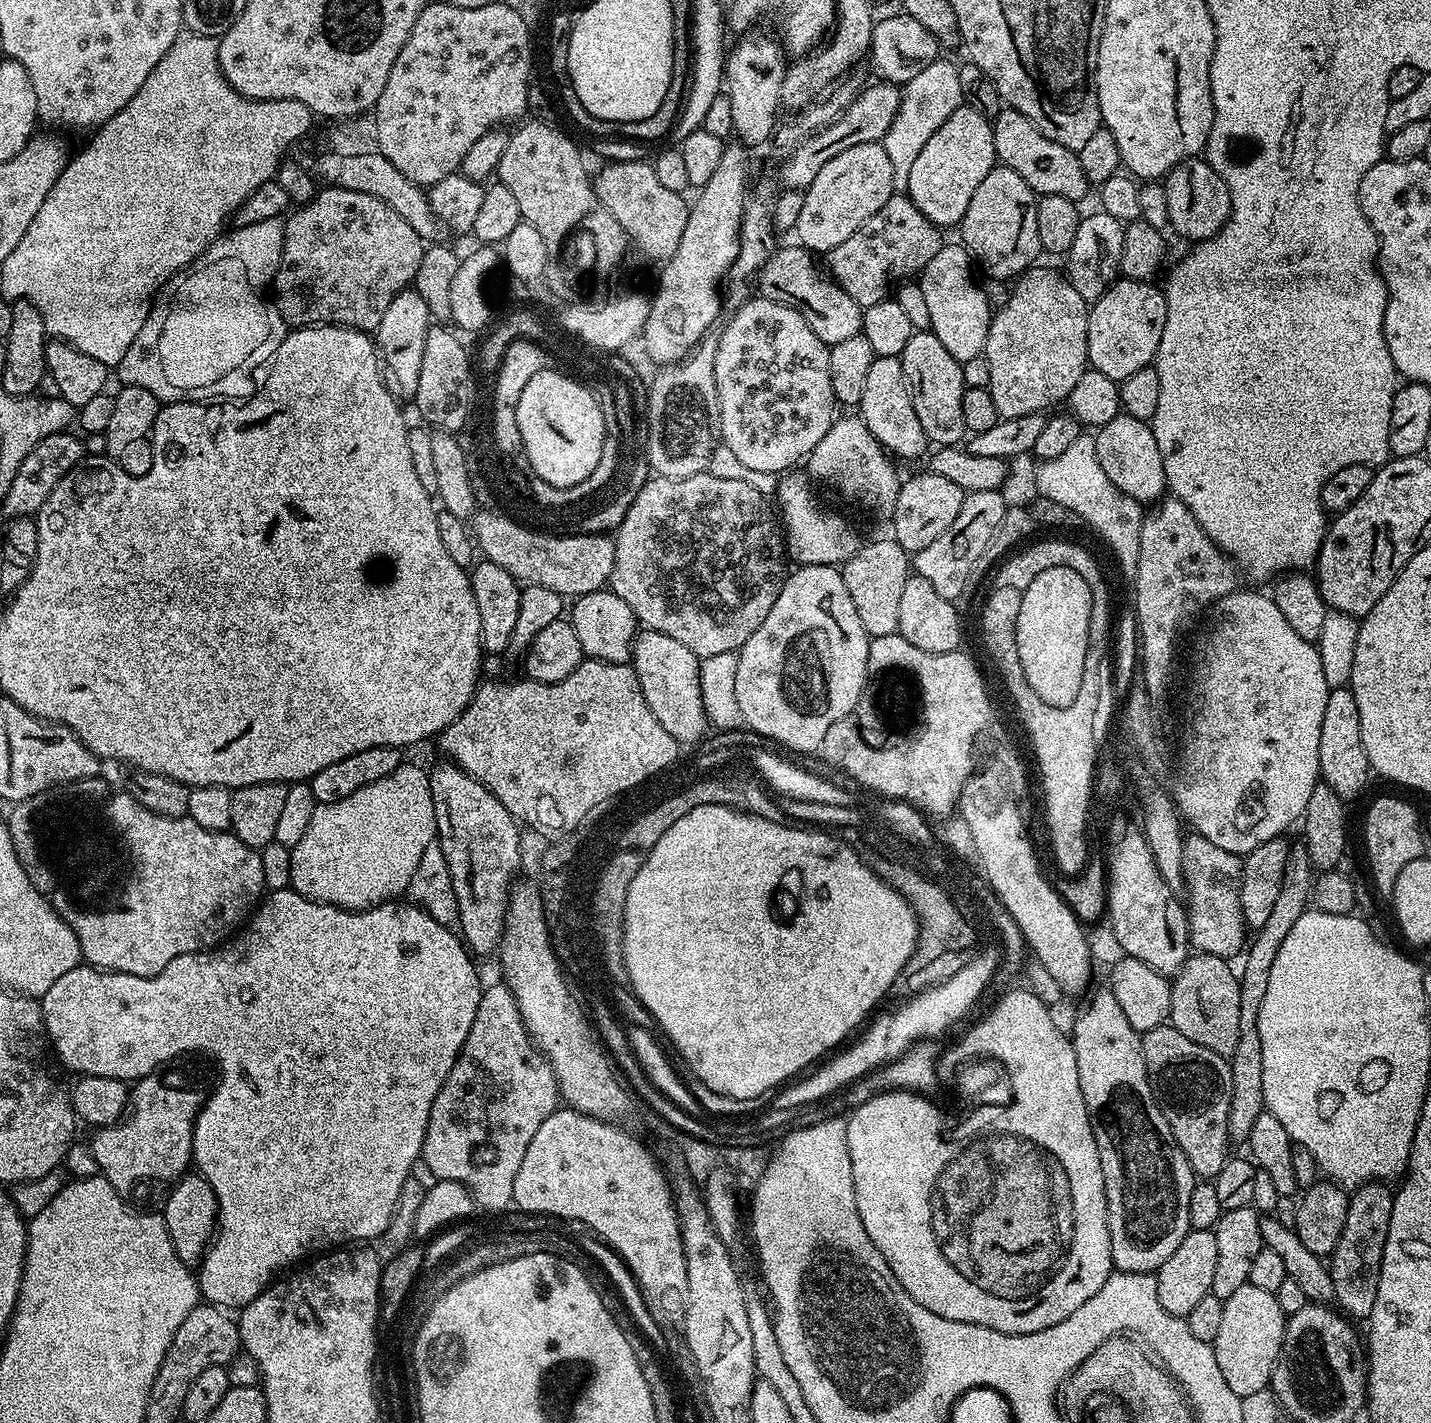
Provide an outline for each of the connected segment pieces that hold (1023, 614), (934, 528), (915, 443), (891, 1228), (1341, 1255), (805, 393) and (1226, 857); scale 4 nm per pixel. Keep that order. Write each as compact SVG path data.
M1056 567L1045 570L1030 586L1021 591L1021 609L1018 610L1018 655L1024 656L1026 679L1032 680L1036 692L1051 704L1068 704L1080 688L1080 664L1084 664L1084 628L1088 628L1088 587L1072 570Z
M924 470L909 480L907 477L900 485L898 502L890 517L891 535L910 554L926 550L930 542L935 542L946 530L950 530L950 522L958 518L965 495L961 488L950 482L950 478L942 478L942 474L934 474L930 470Z
M899 356L876 357L874 366L870 366L866 377L858 415L866 422L870 434L878 438L885 452L898 458L901 456L904 460L916 460L924 451L929 451L930 441L926 430L922 430L922 422L918 422L918 414L914 414L914 402L910 398L906 374L902 370Z
M1023 990L1024 992L1012 991L1005 991L1001 995L1005 996L989 1010L988 1017L985 1020L978 1021L957 1044L950 1045L945 1052L943 1049L938 1056L939 1079L941 1081L950 1080L950 1082L957 1079L962 1066L971 1064L973 1061L979 1061L981 1058L991 1058L1001 1069L1004 1067L1008 1071L1008 1080L1012 1083L1012 1104L1007 1104L1007 1102L998 1104L981 1103L979 1105L980 1108L974 1109L947 1136L944 1133L944 1116L942 1113L936 1112L935 1106L927 1100L929 1098L927 1095L903 1090L899 1092L883 1092L874 1098L870 1098L870 1102L862 1102L862 1106L851 1109L850 1115L847 1117L846 1146L850 1150L850 1170L854 1174L854 1194L856 1195L858 1214L862 1218L862 1226L866 1226L866 1234L870 1234L870 1242L874 1242L874 1246L878 1246L882 1258L886 1258L888 1268L894 1274L894 1278L898 1278L902 1290L906 1290L906 1294L910 1294L910 1298L914 1298L914 1302L918 1302L918 1306L926 1306L926 1310L930 1310L930 1314L938 1314L938 1318L950 1318L950 1322L966 1322L974 1326L986 1326L990 1330L998 1330L1002 1334L1021 1336L1022 1334L1034 1334L1038 1330L1046 1330L1050 1326L1058 1326L1058 1322L1070 1318L1070 1314L1074 1314L1074 1310L1078 1310L1078 1306L1082 1306L1082 1302L1090 1302L1090 1298L1094 1298L1094 1294L1098 1294L1098 1290L1102 1290L1102 1282L1106 1282L1106 1278L1112 1275L1114 1269L1112 1267L1112 1255L1110 1254L1110 1230L1108 1229L1108 1211L1106 1210L1106 1190L1104 1189L1104 1179L1102 1178L1102 1162L1098 1158L1098 1146L1094 1142L1094 1134L1090 1126L1086 1102L1082 1098L1082 1086L1078 1086L1078 1062L1072 1049L1072 1041L1065 1033L1064 1036L1060 1033L1060 1028L1056 1025L1055 1018L1052 1017L1053 1009L1049 1005L1043 1004L1031 990Z
M1384 1182L1362 1184L1355 1189L1348 1202L1342 1238L1338 1238L1338 1246L1330 1257L1335 1303L1340 1303L1339 1311L1353 1321L1367 1321L1374 1310L1374 1298L1378 1298L1378 1278L1386 1250L1386 1234L1390 1234L1390 1214L1394 1210L1393 1195L1393 1189Z
M749 298L742 307L735 309L731 313L732 318L724 330L718 334L716 342L716 353L714 354L714 382L718 386L718 410L720 411L720 434L719 439L726 446L730 446L730 451L745 465L750 466L750 470L766 470L777 474L787 473L789 470L797 467L796 463L803 461L814 450L814 446L818 446L818 442L822 442L822 438L826 435L826 430L830 430L833 420L838 416L838 405L834 398L834 386L830 386L830 354L828 353L829 345L822 342L822 338L818 338L818 334L814 334L814 330L810 330L810 322L806 322L806 318L802 318L802 314L798 314L798 310L794 310L790 306L786 306L782 302L774 302L773 300L765 300L763 298Z
M1188 834L1185 835L1182 846L1182 866L1186 893L1188 892L1186 911L1191 947L1196 952L1215 956L1239 957L1246 944L1246 936L1244 940L1246 925L1242 918L1240 901L1240 879L1244 869L1241 857L1234 855L1230 850L1214 846L1214 842L1206 838Z

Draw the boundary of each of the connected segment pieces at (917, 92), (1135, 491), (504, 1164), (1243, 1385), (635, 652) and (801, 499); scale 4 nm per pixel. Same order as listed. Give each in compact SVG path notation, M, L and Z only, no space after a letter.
M938 58L926 66L919 74L914 74L908 84L903 85L900 94L898 114L890 126L890 130L884 135L882 141L886 155L890 157L890 166L894 166L894 189L907 189L910 182L910 166L918 159L918 154L926 142L934 135L934 130L954 114L964 104L962 94L962 82L960 81L960 69L954 63Z
M1121 412L1097 429L1094 440L1096 456L1102 470L1122 493L1141 504L1152 504L1163 497L1167 487L1165 466L1157 439L1147 421L1131 418Z
M497 982L483 989L478 1002L478 1014L474 1014L474 1026L466 1034L466 1042L446 1078L438 1098L430 1106L430 1118L426 1126L422 1157L437 1180L458 1182L466 1188L473 1201L488 1212L500 1212L512 1204L514 1178L518 1166L534 1138L534 1133L561 1103L556 1075L547 1058L532 1042L522 1014L516 1005L514 994L507 984Z
M1249 1283L1234 1290L1223 1302L1222 1323L1214 1345L1218 1370L1222 1370L1222 1378L1226 1378L1226 1386L1234 1394L1254 1394L1272 1383L1272 1371L1284 1341L1284 1311L1278 1306L1276 1293Z
M644 630L633 643L630 663L642 686L646 706L650 706L654 718L662 720L665 728L676 736L696 742L703 734L704 727L708 728L710 724L700 685L701 657L695 656L686 650L686 646L682 646L682 642L666 634Z
M796 470L789 471L779 481L775 495L775 499L780 500L778 514L782 519L787 553L797 565L843 565L845 560L856 553L856 549L862 543L862 537L838 513L820 508L819 502L812 497L812 492L808 489L809 481L803 475L800 477L798 473Z

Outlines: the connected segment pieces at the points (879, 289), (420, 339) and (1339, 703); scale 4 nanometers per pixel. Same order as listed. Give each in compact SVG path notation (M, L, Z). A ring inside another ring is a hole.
M894 194L886 202L886 206L882 206L882 210L874 214L874 218L862 222L862 226L854 230L854 234L850 234L846 242L842 242L842 246L834 246L834 250L827 253L826 268L836 284L842 286L842 290L846 290L846 294L850 294L850 298L854 298L854 302L858 302L858 306L863 310L874 306L874 302L889 299L888 287L892 283L891 288L897 282L907 281L923 272L926 262L930 262L930 258L934 258L934 254L938 254L942 246L940 236L941 229L937 228L934 222L930 222L930 218L926 218L926 214L918 210L918 206L914 206L907 194Z
M407 288L395 296L382 321L376 327L374 343L380 357L388 389L401 402L415 401L418 374L422 371L422 350L426 350L426 334L432 327L430 310L414 288Z
M1351 687L1333 688L1326 698L1326 711L1322 713L1322 738L1318 738L1320 780L1329 784L1334 794L1345 802L1364 792L1370 769L1366 750L1362 746L1362 722L1358 722L1358 702L1354 702Z

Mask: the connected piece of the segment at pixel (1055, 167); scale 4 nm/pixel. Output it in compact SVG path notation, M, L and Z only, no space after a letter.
M1001 107L999 114L992 120L992 133L997 161L1003 167L1014 170L1014 174L1018 174L1018 178L1022 178L1022 182L1026 182L1026 186L1030 186L1037 197L1058 194L1062 198L1080 202L1090 191L1086 174L1082 174L1079 155L1046 138L1042 130L1038 130L1034 122L1030 122L1030 118L1018 110Z

